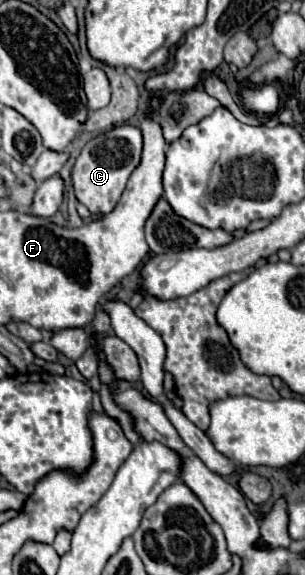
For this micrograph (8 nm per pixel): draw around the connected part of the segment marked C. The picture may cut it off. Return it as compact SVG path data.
M119 124L95 138L91 138L85 148L81 150L75 166L73 166L73 190L81 204L89 208L93 216L101 216L113 210L113 206L119 202L125 184L131 176L131 172L139 166L143 150L143 136L137 126L131 124Z

